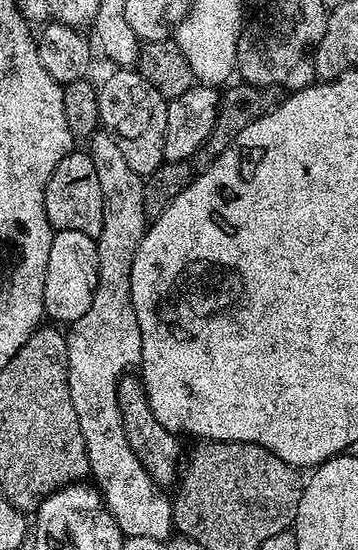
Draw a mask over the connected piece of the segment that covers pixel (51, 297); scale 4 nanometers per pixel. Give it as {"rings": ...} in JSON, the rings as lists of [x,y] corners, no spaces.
{"rings":[[[56,230],[52,234],[49,249],[49,264],[45,277],[44,314],[55,323],[70,325],[85,315],[96,293],[97,271],[96,240],[81,231]]]}

